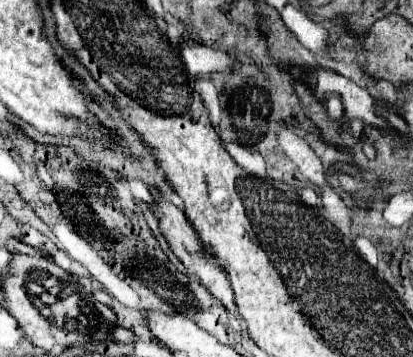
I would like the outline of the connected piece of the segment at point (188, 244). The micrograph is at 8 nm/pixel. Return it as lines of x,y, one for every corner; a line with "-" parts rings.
163,193
159,195
159,199
155,197
153,203
155,203
155,217
159,219
161,235
163,235
165,241
169,243
171,251
173,251
173,253
181,259
181,263
185,265
189,277
199,279
201,283
203,283
203,279
211,279
211,287
209,287
211,293
213,293
217,299
221,299
229,309
235,309
233,291
231,291
231,287
229,287
229,279
227,279
225,271
223,271
221,267
217,267
217,263
215,263
211,257
207,257
207,253
203,253
203,247
201,247
201,243
199,243
199,239
197,239
197,235
195,235
191,223
187,223
183,211
181,211
179,207
175,207
175,205
171,203
171,199
169,199
167,195
163,195

